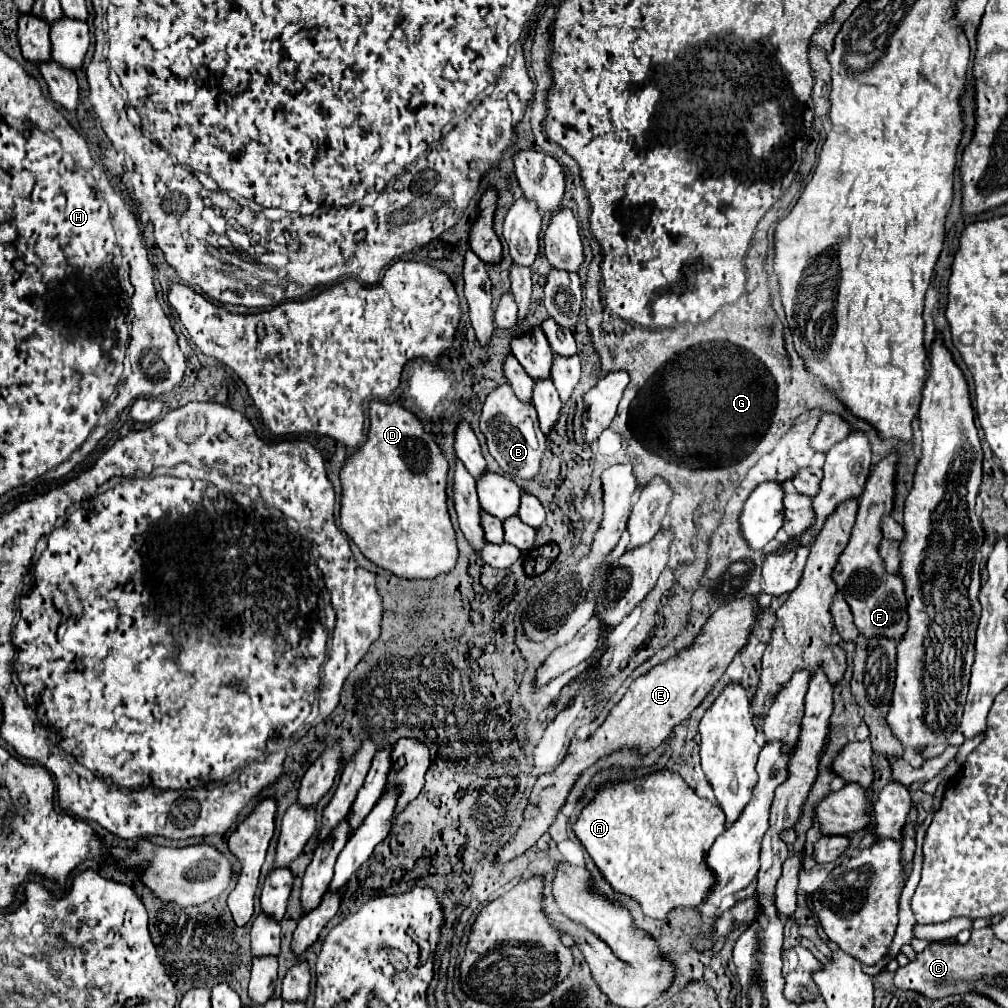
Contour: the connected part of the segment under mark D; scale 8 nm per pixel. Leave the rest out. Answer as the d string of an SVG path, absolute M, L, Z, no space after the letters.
M371 402L369 414L371 428L367 442L341 470L341 528L359 546L365 558L397 578L435 580L441 574L449 574L459 558L457 536L447 510L449 462L435 440L423 430L417 416L409 410L397 404Z

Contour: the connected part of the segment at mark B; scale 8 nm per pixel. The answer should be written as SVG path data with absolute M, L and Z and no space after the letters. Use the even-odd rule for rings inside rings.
M503 386L503 388L491 392L491 396L487 396L487 400L483 404L483 414L481 414L481 432L487 438L489 454L497 460L497 464L501 466L501 470L505 474L509 474L513 478L521 478L521 480L537 478L537 474L541 470L547 438L543 436L541 428L539 428L535 408L531 404L519 402L517 396L513 396L511 386ZM525 420L533 422L533 432L521 428L521 424Z

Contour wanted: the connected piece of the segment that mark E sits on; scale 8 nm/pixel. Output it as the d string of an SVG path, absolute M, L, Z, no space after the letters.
M745 596L741 600L733 600L731 604L721 606L715 610L703 630L701 636L697 636L695 644L687 650L681 652L681 656L671 658L659 666L655 666L651 672L645 676L639 676L623 696L623 700L609 712L607 720L597 728L593 736L587 740L573 738L569 752L565 760L547 774L541 774L533 794L529 798L527 810L525 810L525 820L517 832L515 838L511 838L505 848L499 850L497 860L507 862L519 854L523 854L527 848L531 848L555 822L559 810L567 802L569 792L577 784L579 776L583 770L599 762L601 758L619 752L619 750L631 750L639 756L649 754L655 750L671 732L673 728L683 722L691 710L695 710L703 698L709 694L713 684L723 676L735 654L739 654L751 636L751 630L757 624L757 600L755 596Z

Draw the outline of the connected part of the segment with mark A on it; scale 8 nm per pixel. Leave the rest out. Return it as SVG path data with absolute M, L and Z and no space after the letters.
M663 770L643 780L607 786L599 790L593 802L579 814L573 830L577 838L585 844L587 852L591 854L607 882L613 886L613 890L621 888L621 894L635 898L649 918L663 920L669 910L677 906L697 908L711 894L715 886L715 874L707 868L705 858L717 836L721 836L725 830L725 814L709 800L699 798L681 780L679 774Z

